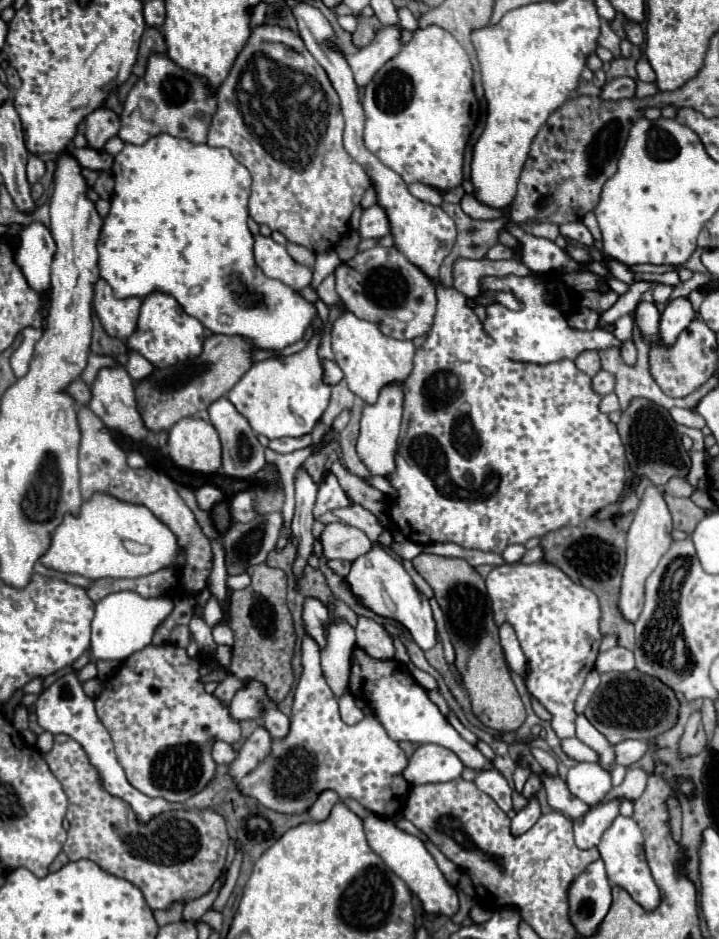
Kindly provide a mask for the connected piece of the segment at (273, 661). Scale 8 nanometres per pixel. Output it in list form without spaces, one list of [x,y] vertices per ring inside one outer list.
[[[259,564],[247,570],[251,576],[251,584],[245,590],[231,592],[229,596],[229,628],[235,634],[233,656],[229,676],[217,686],[213,692],[221,704],[229,704],[237,690],[243,688],[245,682],[257,680],[265,686],[271,702],[279,704],[291,684],[293,684],[293,646],[295,646],[295,628],[291,620],[291,612],[285,604],[287,594],[287,576],[279,568],[269,568],[267,564]]]

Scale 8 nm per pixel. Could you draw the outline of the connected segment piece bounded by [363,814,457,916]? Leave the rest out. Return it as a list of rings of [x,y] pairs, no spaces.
[[[369,814],[365,818],[363,826],[365,826],[365,836],[367,836],[367,842],[369,842],[371,850],[409,886],[409,890],[413,894],[419,896],[419,900],[423,902],[425,912],[445,914],[445,916],[453,916],[457,912],[457,892],[455,892],[455,888],[449,886],[449,882],[441,874],[441,870],[437,868],[433,856],[427,852],[425,844],[417,836],[411,836],[411,834],[399,830],[393,824],[393,820],[383,820],[375,814]]]

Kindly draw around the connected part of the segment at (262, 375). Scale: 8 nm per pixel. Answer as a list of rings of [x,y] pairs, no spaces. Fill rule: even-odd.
[[[316,318],[313,326],[315,334],[301,352],[287,356],[285,360],[267,358],[253,364],[227,394],[233,406],[249,420],[255,434],[263,434],[269,440],[285,436],[301,438],[311,434],[321,422],[321,416],[329,404],[331,388],[323,382],[323,366],[318,356],[323,329],[321,319]]]

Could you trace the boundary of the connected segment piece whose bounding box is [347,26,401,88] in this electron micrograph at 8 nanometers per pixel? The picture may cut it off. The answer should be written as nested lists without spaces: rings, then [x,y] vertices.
[[[385,26],[383,30],[379,30],[375,40],[369,46],[359,48],[355,54],[347,56],[347,62],[353,70],[355,84],[359,88],[365,88],[369,84],[369,80],[375,76],[375,72],[389,58],[397,56],[399,50],[401,50],[401,28]]]

